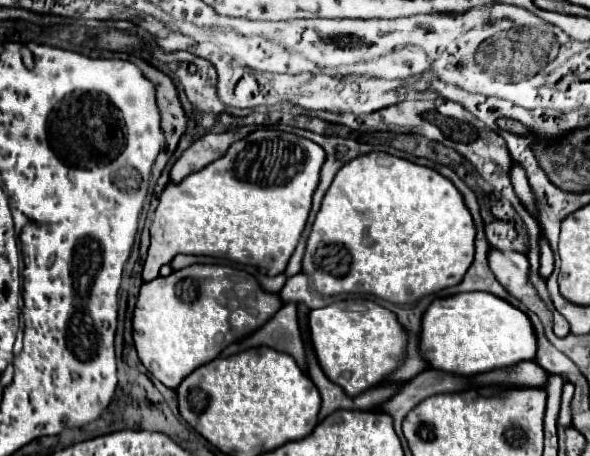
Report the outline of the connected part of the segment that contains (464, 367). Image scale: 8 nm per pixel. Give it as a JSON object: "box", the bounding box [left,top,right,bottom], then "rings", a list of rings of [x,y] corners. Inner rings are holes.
{"box":[419,292,537,378],"rings":[[[463,292],[435,298],[429,304],[421,320],[419,350],[429,368],[471,378],[495,368],[533,360],[537,338],[529,318],[519,308],[487,292]]]}

